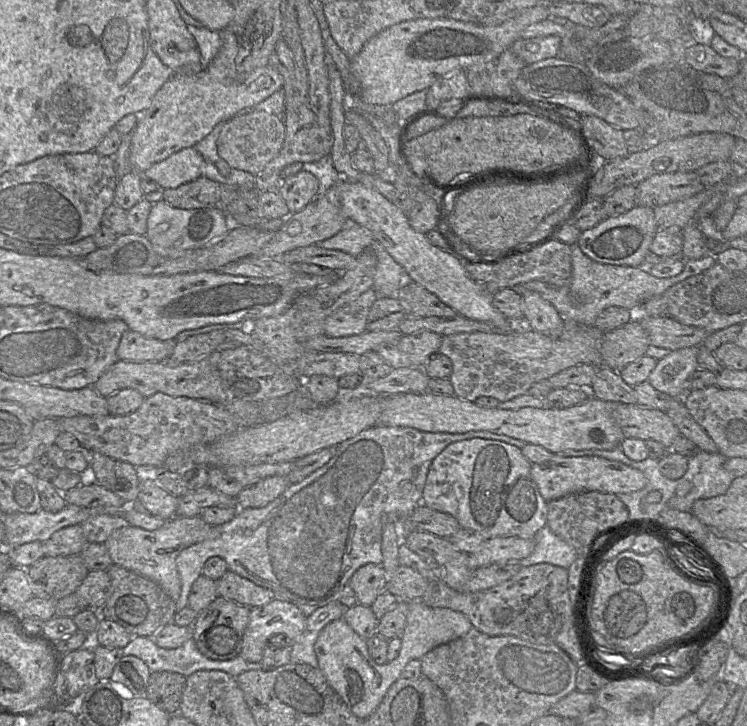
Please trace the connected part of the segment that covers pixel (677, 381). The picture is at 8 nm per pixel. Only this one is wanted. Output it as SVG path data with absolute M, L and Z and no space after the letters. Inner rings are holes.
M699 346L671 351L658 360L648 377L648 382L658 391L674 398L686 393L686 382L697 369Z

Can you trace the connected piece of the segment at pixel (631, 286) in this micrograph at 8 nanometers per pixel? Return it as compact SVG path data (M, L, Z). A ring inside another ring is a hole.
M577 243L570 247L572 276L569 285L556 287L533 280L516 285L512 289L520 295L526 291L537 292L554 306L564 321L588 326L593 326L597 316L610 306L622 307L638 313L642 303L650 297L662 295L673 285L706 271L716 262L714 254L711 253L700 259L685 259L684 269L680 274L670 278L657 278L652 276L644 265L630 267L602 264L587 257Z

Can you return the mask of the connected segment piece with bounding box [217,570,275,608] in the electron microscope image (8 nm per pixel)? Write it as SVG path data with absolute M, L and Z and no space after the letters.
M229 570L217 580L217 592L218 596L248 608L261 607L275 599L271 590Z

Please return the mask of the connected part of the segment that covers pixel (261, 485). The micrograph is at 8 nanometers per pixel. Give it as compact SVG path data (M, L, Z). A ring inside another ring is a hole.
M286 476L267 477L241 490L235 498L236 506L239 510L265 507L282 495L290 485Z

